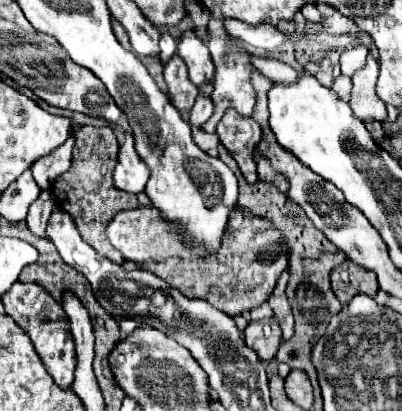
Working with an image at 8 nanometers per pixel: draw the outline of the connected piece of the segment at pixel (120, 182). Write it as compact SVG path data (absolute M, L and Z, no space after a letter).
M125 134L125 144L119 148L119 160L113 170L113 186L117 190L137 194L145 190L149 176L151 176L151 170L135 152L133 136Z

